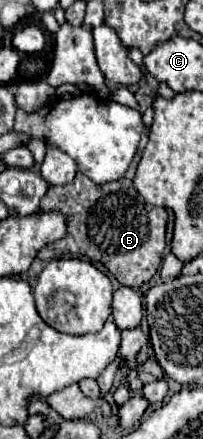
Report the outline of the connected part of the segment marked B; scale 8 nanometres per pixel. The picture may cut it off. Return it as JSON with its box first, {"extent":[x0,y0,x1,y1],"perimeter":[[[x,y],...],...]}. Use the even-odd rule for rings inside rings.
{"extent":[37,160,167,288],"perimeter":[[[137,160],[129,166],[121,180],[109,184],[97,186],[83,172],[77,172],[73,182],[65,186],[51,186],[41,200],[41,210],[57,208],[67,214],[67,236],[61,238],[61,242],[45,246],[37,258],[53,260],[61,254],[81,254],[89,260],[101,262],[123,286],[139,288],[141,284],[149,282],[163,258],[167,212],[165,208],[147,204],[143,196],[133,188],[135,166]]]}

